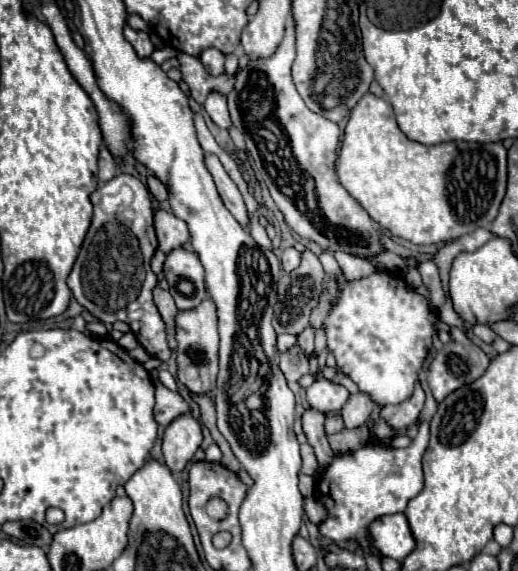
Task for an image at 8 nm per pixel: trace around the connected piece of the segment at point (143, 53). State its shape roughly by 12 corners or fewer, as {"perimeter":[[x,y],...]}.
{"perimeter":[[127,25],[125,39],[141,59],[155,51],[145,31]]}

